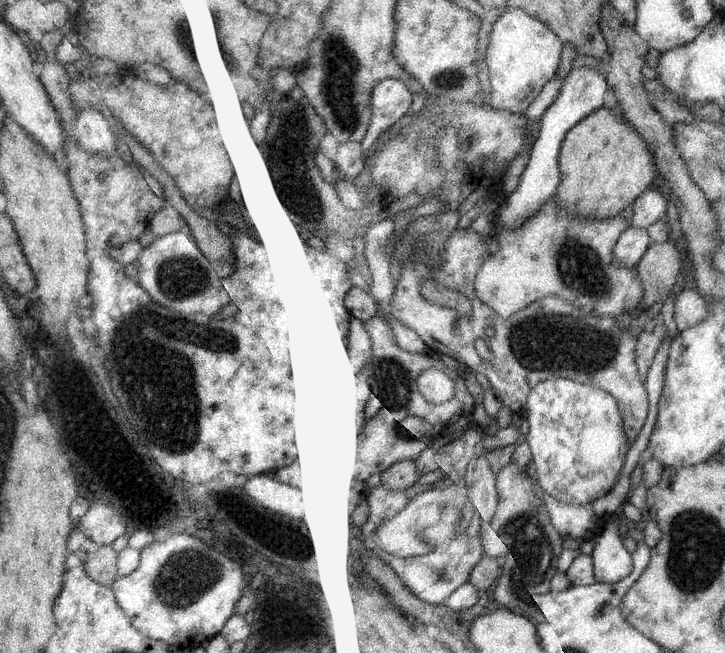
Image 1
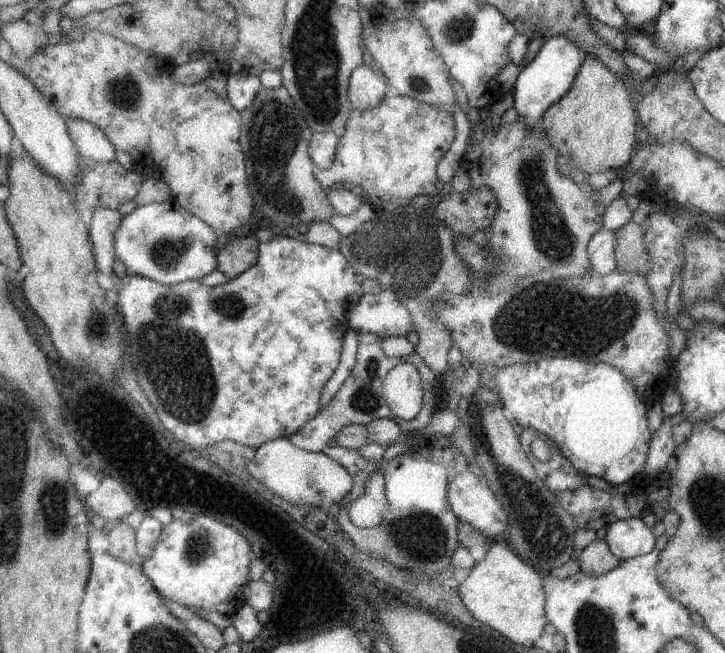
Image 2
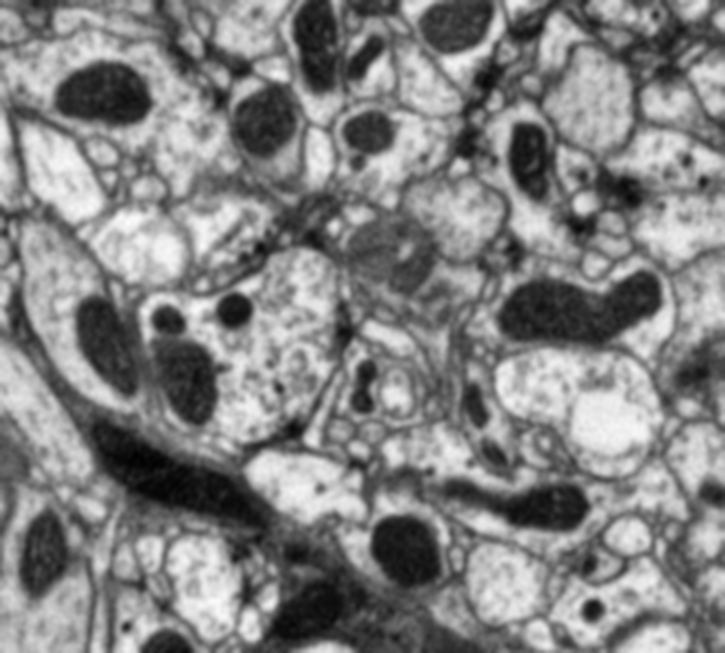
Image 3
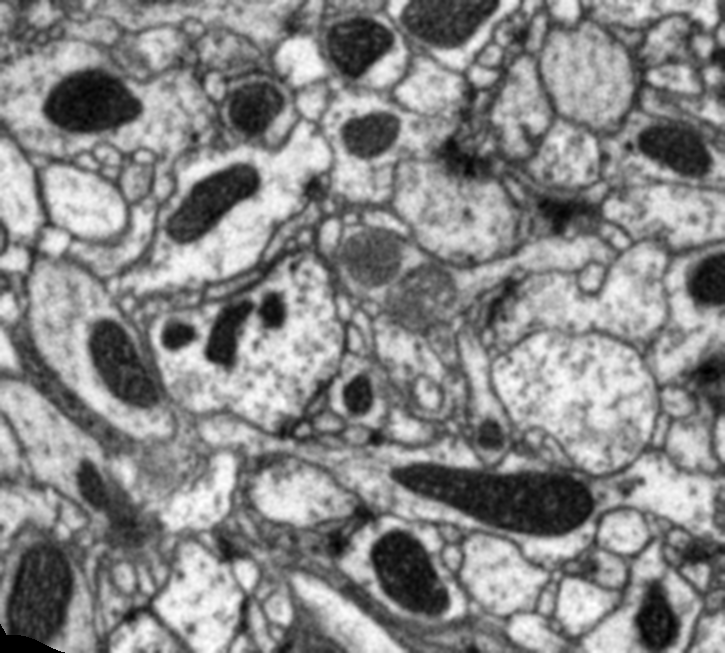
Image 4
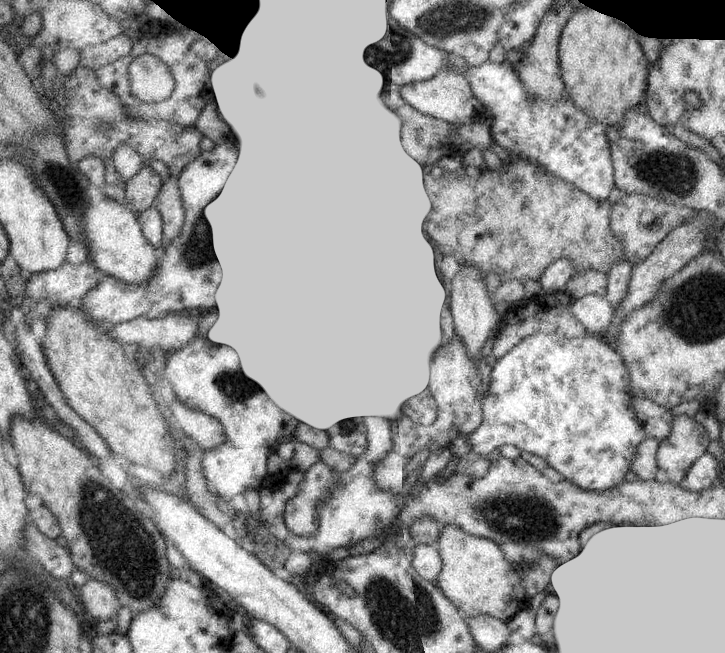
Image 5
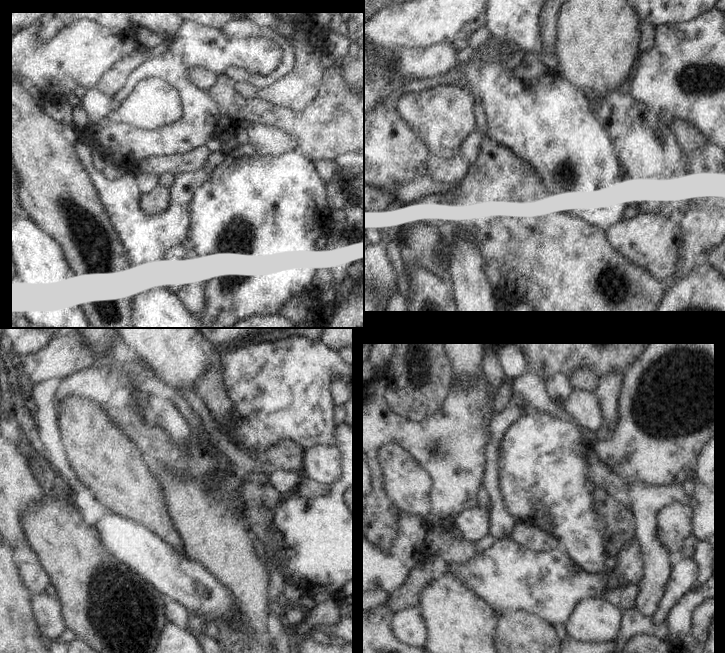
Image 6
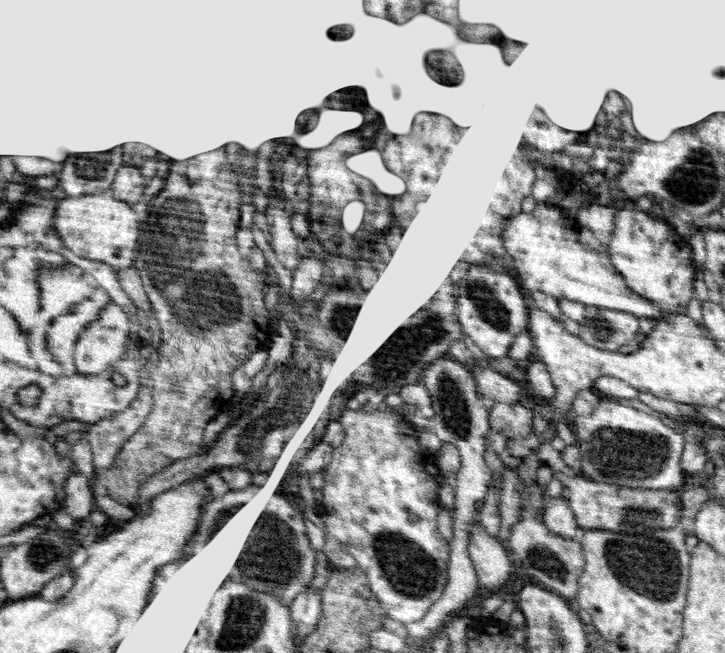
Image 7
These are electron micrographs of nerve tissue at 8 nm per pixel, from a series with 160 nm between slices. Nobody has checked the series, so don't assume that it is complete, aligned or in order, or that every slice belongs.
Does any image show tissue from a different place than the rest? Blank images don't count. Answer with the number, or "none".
7

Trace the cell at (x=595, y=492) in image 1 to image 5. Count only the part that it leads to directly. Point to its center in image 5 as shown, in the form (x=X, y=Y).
(x=566, y=400)

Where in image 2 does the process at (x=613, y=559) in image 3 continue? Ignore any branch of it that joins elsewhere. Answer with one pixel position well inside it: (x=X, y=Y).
(x=597, y=558)

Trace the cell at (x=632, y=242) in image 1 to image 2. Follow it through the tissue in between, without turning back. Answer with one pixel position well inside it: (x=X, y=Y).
(x=602, y=248)

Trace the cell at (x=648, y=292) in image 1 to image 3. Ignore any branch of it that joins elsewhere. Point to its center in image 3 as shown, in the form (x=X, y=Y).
(x=616, y=248)

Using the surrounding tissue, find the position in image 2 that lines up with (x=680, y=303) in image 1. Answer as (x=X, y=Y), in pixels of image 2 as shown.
(x=673, y=281)

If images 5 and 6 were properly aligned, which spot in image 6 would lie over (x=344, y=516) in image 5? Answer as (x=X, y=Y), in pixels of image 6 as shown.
(x=335, y=548)

